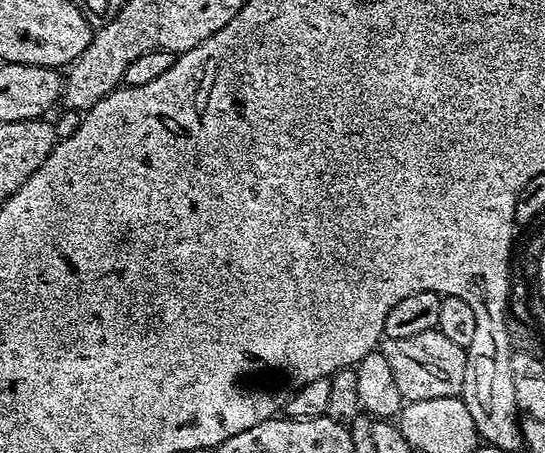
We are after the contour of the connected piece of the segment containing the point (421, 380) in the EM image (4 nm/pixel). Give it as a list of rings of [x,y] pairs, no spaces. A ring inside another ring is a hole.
[[[436,329],[403,338],[383,337],[380,349],[384,360],[388,360],[388,365],[392,368],[400,396],[406,402],[456,398],[462,394],[468,350],[467,347],[448,340],[444,332]]]

